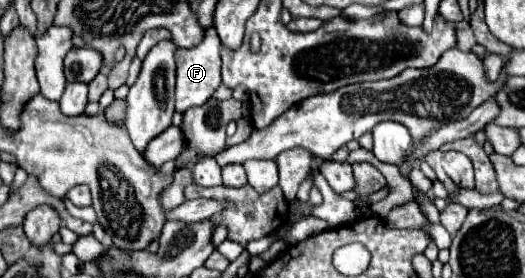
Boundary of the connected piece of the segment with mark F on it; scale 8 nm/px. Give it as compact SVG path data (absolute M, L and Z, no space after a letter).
M210 27L200 45L176 51L176 111L178 113L184 113L190 107L204 105L212 97L216 87L220 87L222 83L220 49L222 49L222 43L216 33L216 27Z

